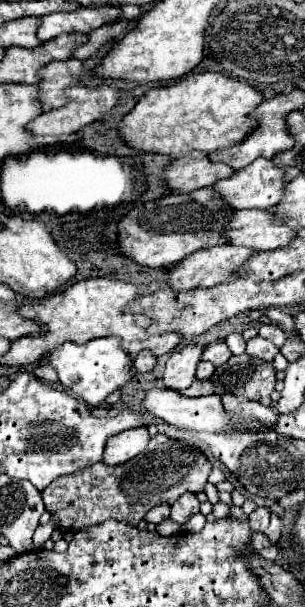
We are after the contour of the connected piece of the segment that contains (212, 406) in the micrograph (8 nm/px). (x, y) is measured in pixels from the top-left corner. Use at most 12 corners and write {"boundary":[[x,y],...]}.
{"boundary":[[151,388],[141,406],[169,424],[223,432],[229,418],[219,396],[185,398]]}

